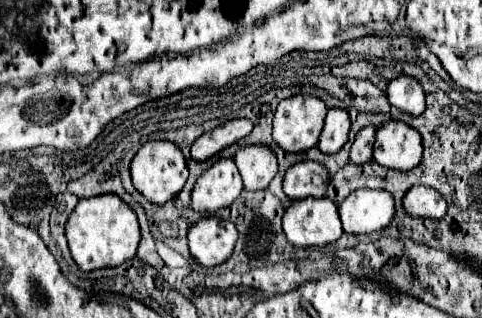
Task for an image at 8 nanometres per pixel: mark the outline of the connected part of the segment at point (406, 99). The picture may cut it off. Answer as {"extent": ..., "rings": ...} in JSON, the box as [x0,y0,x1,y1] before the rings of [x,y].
{"extent":[387,76,425,116],"rings":[[[399,76],[387,86],[387,98],[391,106],[397,106],[401,112],[419,116],[425,110],[425,92],[421,84],[411,76]]]}

